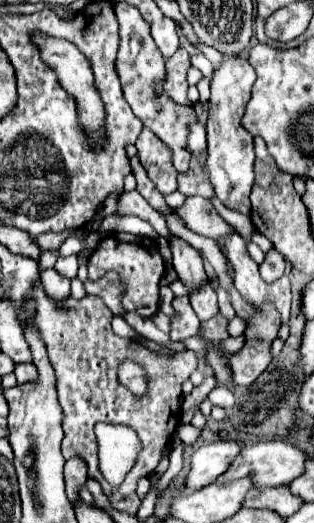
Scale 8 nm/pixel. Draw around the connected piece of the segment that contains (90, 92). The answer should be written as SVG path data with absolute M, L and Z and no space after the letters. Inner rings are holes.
M32 32L32 44L40 48L40 56L44 60L46 66L50 66L54 72L56 72L56 78L60 82L60 86L76 100L76 108L78 108L78 126L82 128L84 132L84 138L86 138L86 144L92 148L92 150L98 150L100 146L104 146L106 142L106 136L104 136L104 130L106 130L106 110L104 110L104 104L100 100L100 92L98 88L94 86L94 76L92 76L92 64L90 60L76 48L74 42L70 40L62 40L62 38L54 38L54 36L48 36L44 32Z

